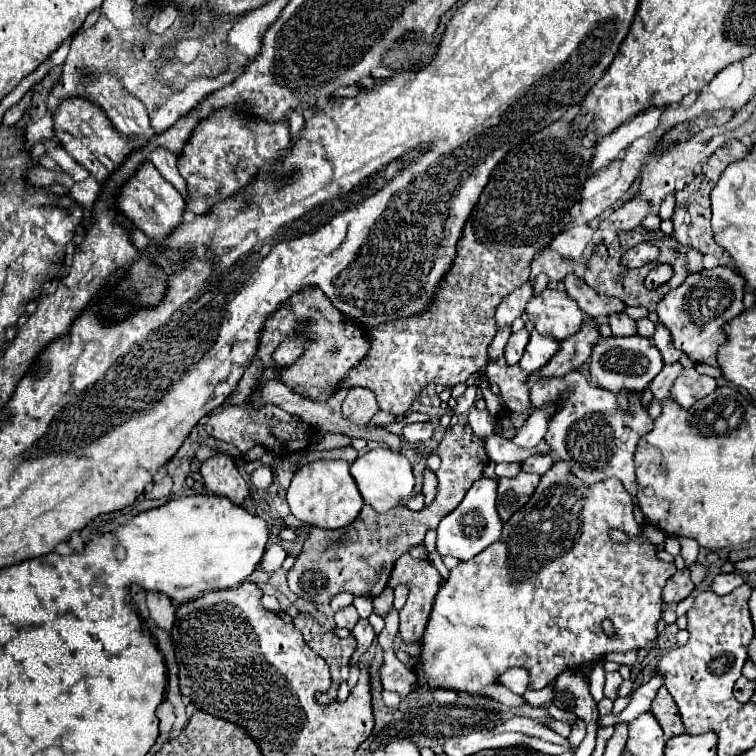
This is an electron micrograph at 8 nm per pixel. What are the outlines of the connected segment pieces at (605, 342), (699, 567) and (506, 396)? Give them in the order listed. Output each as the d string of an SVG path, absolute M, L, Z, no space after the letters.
M631 335L631 337L609 337L601 339L593 347L591 355L591 365L589 365L589 375L593 381L607 389L607 391L621 391L621 389L633 389L633 391L643 391L647 385L657 377L657 373L663 369L663 359L659 355L659 349L651 343L649 337L641 335Z
M695 561L695 563L691 565L691 569L689 569L689 571L691 571L691 579L693 579L693 583L695 583L695 585L699 585L699 583L707 577L707 573L709 573L709 571L707 571L707 563L703 565L701 561Z
M499 357L487 365L485 375L489 383L499 385L501 399L511 411L527 411L527 407L531 405L527 387L527 379L531 373L523 371L519 365L507 365L505 357Z

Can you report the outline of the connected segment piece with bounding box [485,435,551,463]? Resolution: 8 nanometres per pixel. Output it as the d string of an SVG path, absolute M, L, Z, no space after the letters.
M497 435L485 439L485 449L487 449L489 459L495 461L495 463L499 463L499 461L505 461L505 463L509 463L509 461L511 463L523 463L525 459L529 459L533 455L547 455L547 453L551 453L551 449L545 443L545 439L537 447L533 447L533 449L527 451L527 449L523 449L523 447L511 443L511 441L499 439Z

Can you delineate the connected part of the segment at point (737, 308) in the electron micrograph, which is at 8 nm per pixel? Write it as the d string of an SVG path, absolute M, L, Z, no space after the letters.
M729 267L691 273L677 289L671 289L657 305L659 321L671 331L673 343L695 363L717 365L717 349L723 343L723 325L737 317L743 307L745 279Z

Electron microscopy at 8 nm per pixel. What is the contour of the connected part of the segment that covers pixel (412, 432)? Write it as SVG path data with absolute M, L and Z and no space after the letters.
M409 423L403 427L403 439L407 443L425 443L433 437L433 425L431 423Z

